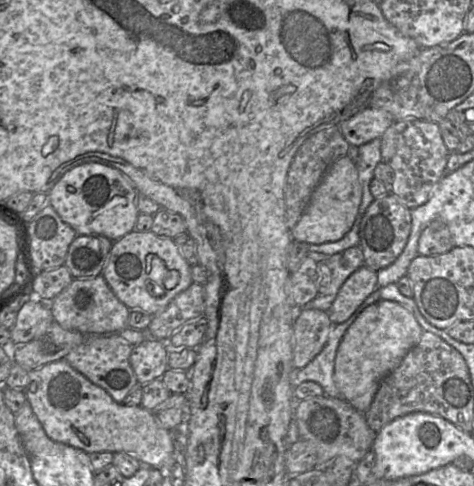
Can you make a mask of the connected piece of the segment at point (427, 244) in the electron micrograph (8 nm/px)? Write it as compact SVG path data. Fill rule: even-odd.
M442 219L431 221L418 240L418 255L421 256L441 255L453 248L450 230Z

